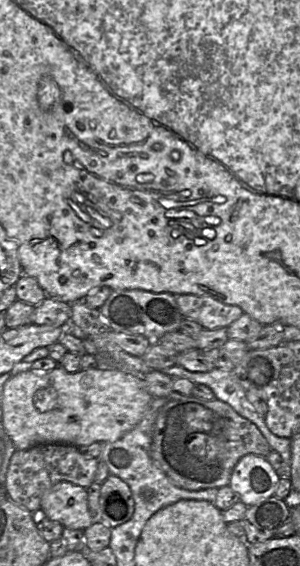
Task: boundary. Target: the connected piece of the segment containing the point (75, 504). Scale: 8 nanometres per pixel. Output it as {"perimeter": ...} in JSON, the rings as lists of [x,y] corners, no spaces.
{"perimeter":[[[67,481],[58,482],[45,491],[39,514],[69,529],[85,530],[94,523],[86,488]]]}

